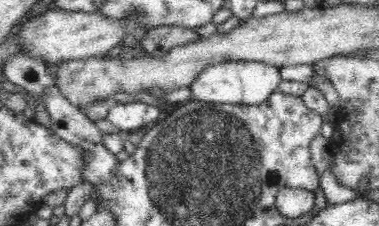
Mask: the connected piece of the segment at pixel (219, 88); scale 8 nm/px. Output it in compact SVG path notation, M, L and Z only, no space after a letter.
M236 60L220 61L208 65L189 84L191 100L200 100L204 103L215 104L246 104L249 106L258 105L268 100L268 97L278 91L278 85L284 82L281 79L281 72L276 66L265 62Z

